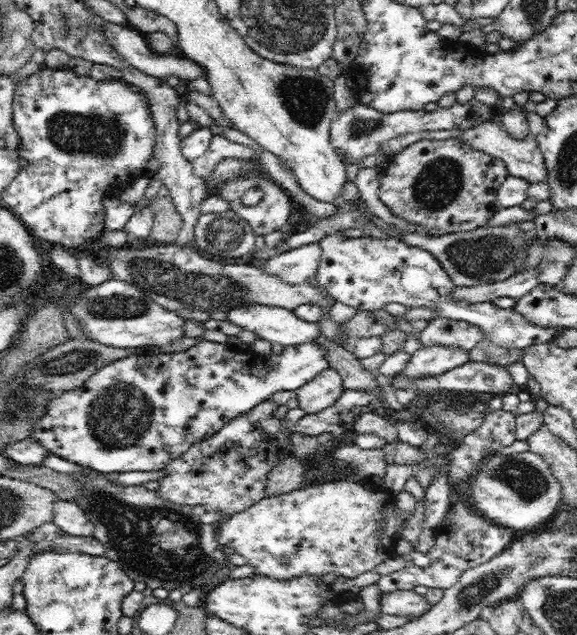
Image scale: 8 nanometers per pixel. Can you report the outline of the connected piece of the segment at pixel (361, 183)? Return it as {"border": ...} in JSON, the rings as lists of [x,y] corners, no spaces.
{"border":[[[364,167],[357,171],[355,177],[355,184],[361,195],[361,201],[366,203],[366,209],[370,211],[372,216],[376,216],[382,222],[394,226],[402,232],[408,232],[410,234],[420,234],[430,236],[431,233],[427,233],[427,230],[416,223],[410,223],[394,216],[384,203],[380,201],[378,189],[380,181],[378,181],[378,174],[375,167]]]}

